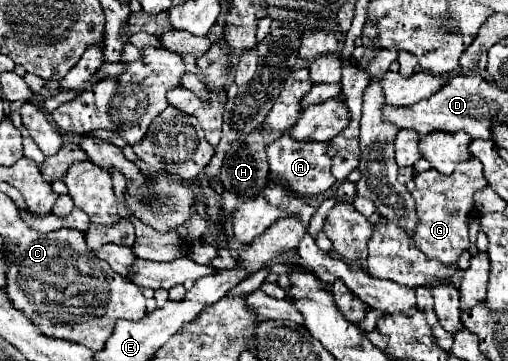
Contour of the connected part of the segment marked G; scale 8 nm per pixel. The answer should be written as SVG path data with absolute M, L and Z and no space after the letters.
M467 159L457 165L453 175L445 177L435 169L417 173L413 179L415 183L415 201L417 201L417 217L419 225L415 229L415 245L421 249L429 259L439 259L443 263L459 261L461 253L469 249L469 213L475 205L473 195L477 189L487 187L487 179L483 177L483 167L479 159Z

